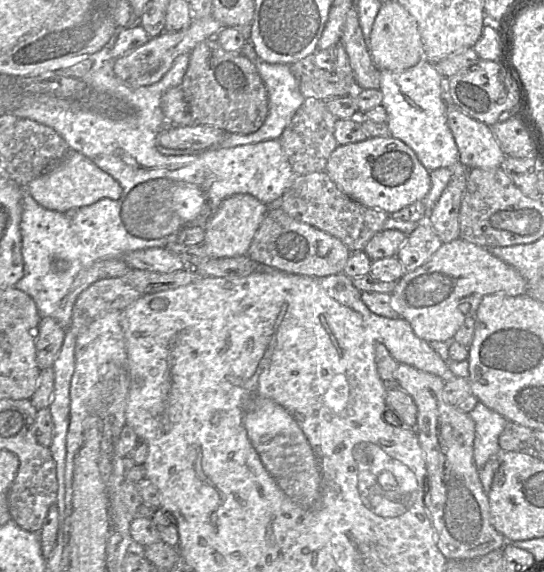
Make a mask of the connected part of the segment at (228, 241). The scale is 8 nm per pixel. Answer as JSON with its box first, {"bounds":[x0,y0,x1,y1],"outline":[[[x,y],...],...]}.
{"bounds":[203,194,268,258],"outline":[[[234,194],[224,199],[205,221],[203,248],[211,258],[226,258],[246,255],[251,241],[268,211],[265,205],[250,194]]]}

